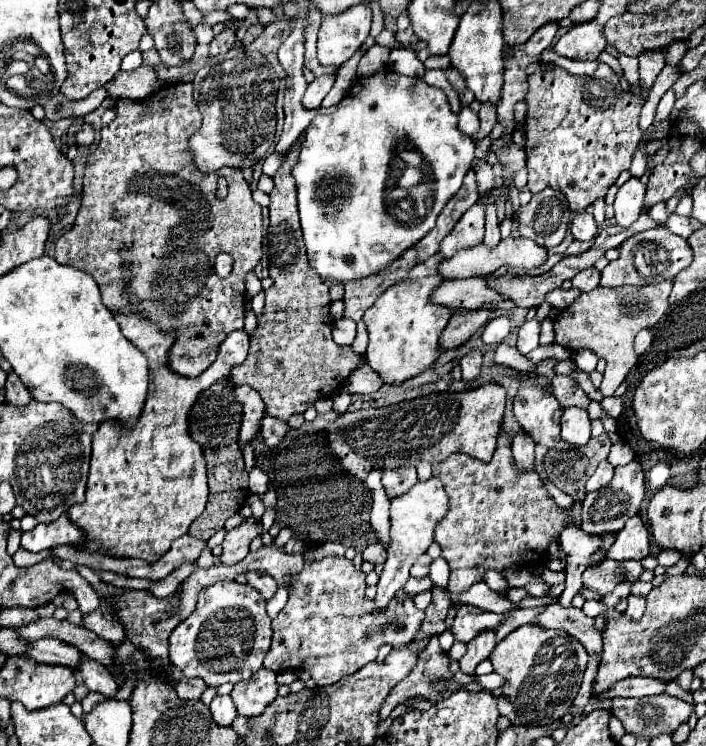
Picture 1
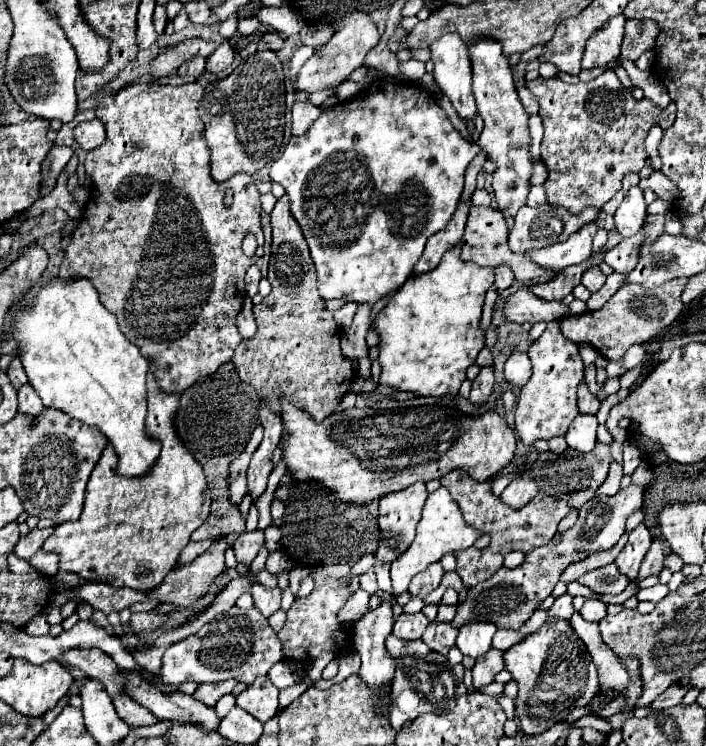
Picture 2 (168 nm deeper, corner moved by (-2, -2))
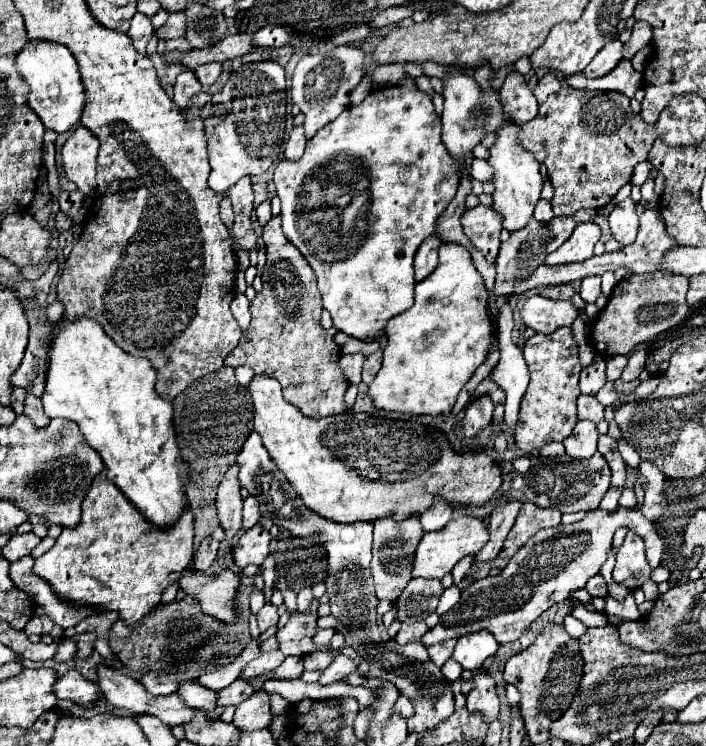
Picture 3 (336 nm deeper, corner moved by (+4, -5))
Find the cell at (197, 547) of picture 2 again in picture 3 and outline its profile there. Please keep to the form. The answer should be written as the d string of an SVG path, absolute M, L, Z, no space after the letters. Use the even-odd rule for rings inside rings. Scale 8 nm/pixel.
M205 538L205 540L199 544L199 548L197 548L195 556L193 556L193 568L195 568L195 570L207 570L207 568L213 564L213 560L215 560L217 550L219 550L219 540Z

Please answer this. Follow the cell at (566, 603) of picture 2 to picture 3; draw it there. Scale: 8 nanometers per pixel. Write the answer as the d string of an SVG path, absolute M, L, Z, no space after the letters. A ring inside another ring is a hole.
M569 614L569 616L565 616L563 626L565 626L567 634L569 634L569 636L573 636L573 638L579 638L579 634L583 634L583 632L587 630L587 628L585 628L577 618L573 618L571 614Z

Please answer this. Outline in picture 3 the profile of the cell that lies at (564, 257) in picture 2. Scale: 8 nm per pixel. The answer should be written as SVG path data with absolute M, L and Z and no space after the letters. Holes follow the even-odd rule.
M597 224L577 226L573 234L565 240L565 244L545 258L545 264L557 266L557 264L569 264L569 262L583 262L591 258L593 246L599 240L599 236L601 236L601 230Z

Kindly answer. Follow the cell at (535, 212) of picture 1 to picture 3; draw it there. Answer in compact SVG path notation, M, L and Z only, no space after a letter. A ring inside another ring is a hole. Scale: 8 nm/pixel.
M577 210L575 214L571 216L557 216L553 218L551 222L543 224L535 218L529 218L527 226L521 228L521 230L515 230L507 242L501 242L501 250L499 250L499 256L497 256L497 278L495 278L495 286L493 286L493 292L489 294L489 300L495 302L497 296L503 296L503 294L513 294L513 278L517 278L517 274L525 274L525 270L535 270L537 264L543 264L545 260L545 254L557 250L573 232L573 228L581 222L593 222L593 218L597 216L595 210Z

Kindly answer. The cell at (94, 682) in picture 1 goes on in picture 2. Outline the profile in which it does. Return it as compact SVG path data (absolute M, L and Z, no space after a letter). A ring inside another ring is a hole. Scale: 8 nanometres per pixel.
M117 695L113 699L115 709L119 713L119 717L123 717L123 721L131 727L147 727L147 725L155 725L159 723L159 719L155 715L151 715L151 711L147 711L145 707L141 707L139 703L135 703L129 695Z

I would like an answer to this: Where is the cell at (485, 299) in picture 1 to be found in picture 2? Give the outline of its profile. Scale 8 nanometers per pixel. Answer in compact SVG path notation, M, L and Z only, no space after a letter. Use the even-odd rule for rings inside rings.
M521 287L513 295L507 297L503 313L509 321L515 323L539 323L539 321L553 321L563 319L569 315L569 307L561 301L541 301L529 289Z

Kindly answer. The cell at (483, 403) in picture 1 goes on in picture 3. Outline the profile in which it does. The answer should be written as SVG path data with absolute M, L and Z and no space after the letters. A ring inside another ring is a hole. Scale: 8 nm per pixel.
M253 376L249 392L255 406L255 430L263 438L271 460L287 476L289 484L301 496L303 504L319 516L333 522L373 522L385 514L407 518L429 508L435 494L443 496L453 506L485 504L501 486L501 464L491 460L483 450L457 452L447 436L415 420L391 420L363 412L343 412L325 420L311 420L281 396L281 384L267 376Z

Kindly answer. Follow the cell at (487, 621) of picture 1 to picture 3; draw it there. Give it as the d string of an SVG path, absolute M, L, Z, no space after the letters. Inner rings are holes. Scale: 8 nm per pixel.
M479 630L473 634L465 634L457 638L457 646L453 658L463 666L463 670L477 670L487 656L495 654L499 648L493 634Z

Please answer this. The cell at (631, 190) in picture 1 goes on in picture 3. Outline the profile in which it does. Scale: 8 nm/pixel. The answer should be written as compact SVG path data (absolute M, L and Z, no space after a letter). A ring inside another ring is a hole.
M625 198L623 202L619 202L611 214L609 214L609 226L613 232L613 238L619 244L631 244L637 236L637 228L639 228L639 216L635 210L635 202L631 198Z

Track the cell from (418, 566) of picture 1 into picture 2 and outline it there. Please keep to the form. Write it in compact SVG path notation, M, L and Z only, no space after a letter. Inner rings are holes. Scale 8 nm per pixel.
M433 563L431 567L427 567L425 571L421 571L419 575L413 577L413 581L411 581L411 585L409 585L409 593L411 593L413 597L425 599L425 595L429 595L433 589L439 587L441 577L443 577L443 567L441 567L441 563Z

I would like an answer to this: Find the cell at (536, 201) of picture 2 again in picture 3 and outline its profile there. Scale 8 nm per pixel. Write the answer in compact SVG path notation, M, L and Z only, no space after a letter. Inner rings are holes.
M539 200L537 206L535 206L535 212L533 216L539 220L539 222L549 222L553 218L553 212L551 212L551 204L547 200Z

